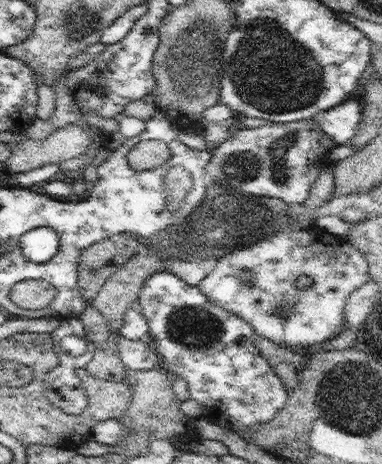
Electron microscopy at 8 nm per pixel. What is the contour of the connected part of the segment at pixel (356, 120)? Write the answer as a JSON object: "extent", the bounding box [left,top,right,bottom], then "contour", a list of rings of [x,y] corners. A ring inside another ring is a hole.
{"extent":[316,95,362,145],"contour":[[[354,95],[331,110],[320,113],[316,120],[324,134],[337,145],[351,143],[361,120],[362,106]]]}

